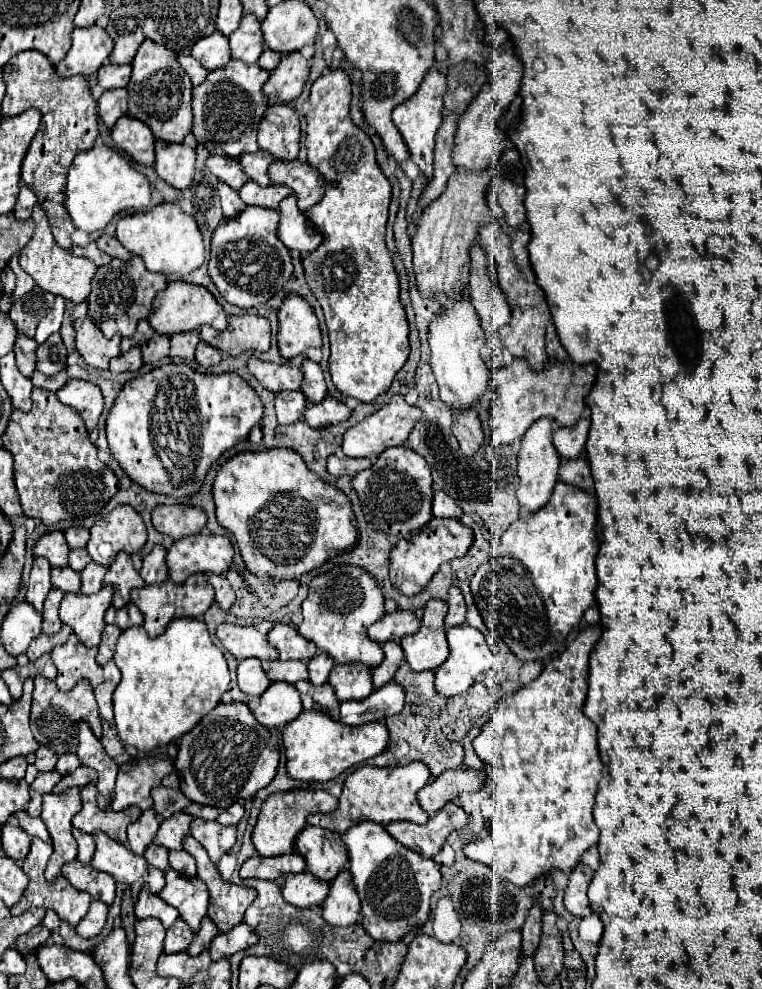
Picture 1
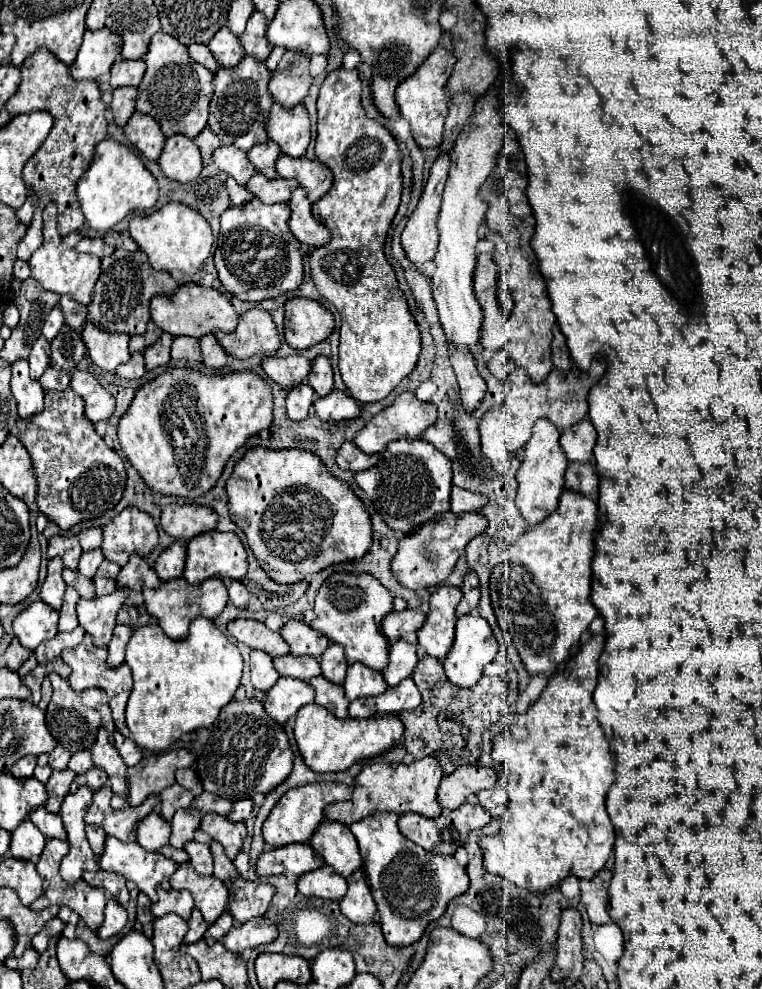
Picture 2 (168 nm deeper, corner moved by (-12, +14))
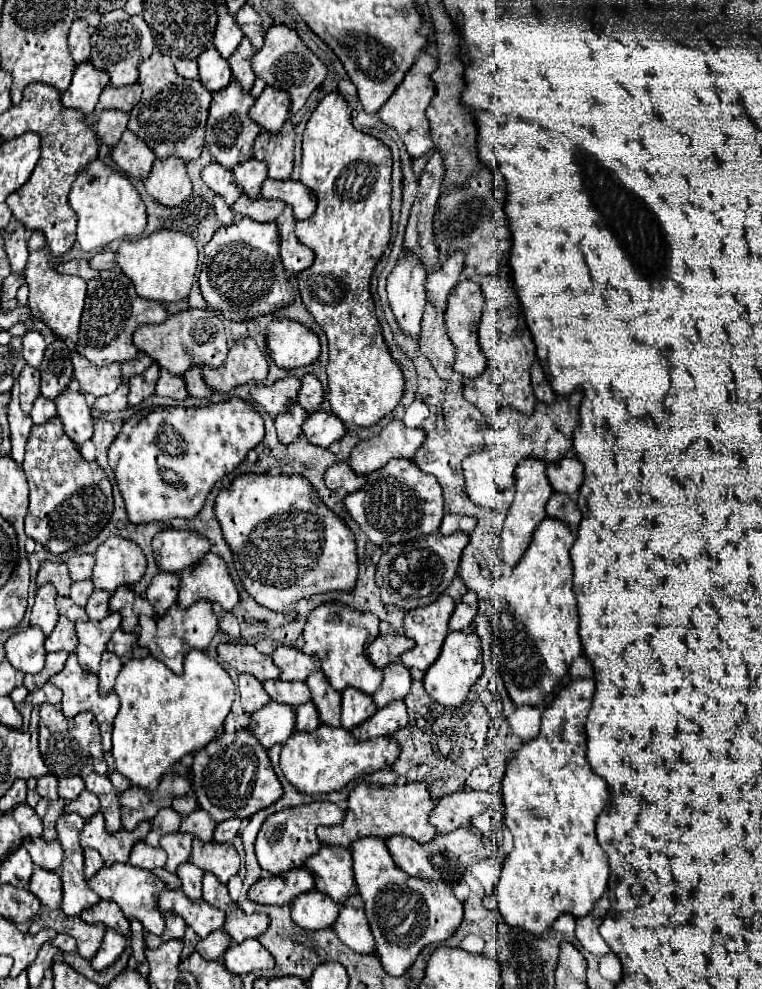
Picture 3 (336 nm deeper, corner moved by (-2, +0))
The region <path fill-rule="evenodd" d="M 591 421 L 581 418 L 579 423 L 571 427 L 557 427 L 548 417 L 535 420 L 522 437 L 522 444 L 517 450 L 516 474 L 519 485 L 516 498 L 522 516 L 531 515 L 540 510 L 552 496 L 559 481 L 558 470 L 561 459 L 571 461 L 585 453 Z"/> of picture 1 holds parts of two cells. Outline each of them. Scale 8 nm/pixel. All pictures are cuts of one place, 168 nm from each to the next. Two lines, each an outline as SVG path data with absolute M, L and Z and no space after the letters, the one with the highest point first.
M548 417L535 420L522 437L522 444L517 450L518 468L516 468L516 474L519 485L516 490L516 498L522 516L531 515L540 510L550 500L559 481L558 470L561 459L553 445L555 427L555 422Z
M581 418L574 426L555 427L553 445L560 459L571 461L584 455L590 425L588 418Z

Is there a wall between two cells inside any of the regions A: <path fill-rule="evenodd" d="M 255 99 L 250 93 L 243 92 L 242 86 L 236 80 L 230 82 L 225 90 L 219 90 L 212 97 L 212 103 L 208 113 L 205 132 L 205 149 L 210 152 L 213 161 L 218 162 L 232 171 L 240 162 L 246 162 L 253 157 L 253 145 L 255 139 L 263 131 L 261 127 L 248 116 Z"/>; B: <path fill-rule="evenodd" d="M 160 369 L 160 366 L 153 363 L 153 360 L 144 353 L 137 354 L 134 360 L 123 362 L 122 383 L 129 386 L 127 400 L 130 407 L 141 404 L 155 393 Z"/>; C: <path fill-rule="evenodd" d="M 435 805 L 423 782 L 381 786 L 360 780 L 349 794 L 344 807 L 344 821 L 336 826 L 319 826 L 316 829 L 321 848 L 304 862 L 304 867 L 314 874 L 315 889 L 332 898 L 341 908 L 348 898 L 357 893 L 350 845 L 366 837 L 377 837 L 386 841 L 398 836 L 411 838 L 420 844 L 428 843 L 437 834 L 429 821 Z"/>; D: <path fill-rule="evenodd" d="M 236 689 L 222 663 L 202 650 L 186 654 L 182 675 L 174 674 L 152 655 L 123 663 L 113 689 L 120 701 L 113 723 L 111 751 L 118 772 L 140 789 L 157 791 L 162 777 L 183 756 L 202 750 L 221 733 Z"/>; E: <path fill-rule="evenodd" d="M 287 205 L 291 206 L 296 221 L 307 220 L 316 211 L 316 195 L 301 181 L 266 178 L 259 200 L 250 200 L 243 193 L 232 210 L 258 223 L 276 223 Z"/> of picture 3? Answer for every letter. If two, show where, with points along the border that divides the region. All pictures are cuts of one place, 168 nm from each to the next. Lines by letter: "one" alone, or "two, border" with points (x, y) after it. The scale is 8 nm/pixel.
A: one
B: two, border (152, 362), (141, 373), (133, 376), (127, 383)
C: two, border (321, 845), (325, 843), (348, 849)
D: one
E: two, border (260, 197), (280, 199), (287, 204)

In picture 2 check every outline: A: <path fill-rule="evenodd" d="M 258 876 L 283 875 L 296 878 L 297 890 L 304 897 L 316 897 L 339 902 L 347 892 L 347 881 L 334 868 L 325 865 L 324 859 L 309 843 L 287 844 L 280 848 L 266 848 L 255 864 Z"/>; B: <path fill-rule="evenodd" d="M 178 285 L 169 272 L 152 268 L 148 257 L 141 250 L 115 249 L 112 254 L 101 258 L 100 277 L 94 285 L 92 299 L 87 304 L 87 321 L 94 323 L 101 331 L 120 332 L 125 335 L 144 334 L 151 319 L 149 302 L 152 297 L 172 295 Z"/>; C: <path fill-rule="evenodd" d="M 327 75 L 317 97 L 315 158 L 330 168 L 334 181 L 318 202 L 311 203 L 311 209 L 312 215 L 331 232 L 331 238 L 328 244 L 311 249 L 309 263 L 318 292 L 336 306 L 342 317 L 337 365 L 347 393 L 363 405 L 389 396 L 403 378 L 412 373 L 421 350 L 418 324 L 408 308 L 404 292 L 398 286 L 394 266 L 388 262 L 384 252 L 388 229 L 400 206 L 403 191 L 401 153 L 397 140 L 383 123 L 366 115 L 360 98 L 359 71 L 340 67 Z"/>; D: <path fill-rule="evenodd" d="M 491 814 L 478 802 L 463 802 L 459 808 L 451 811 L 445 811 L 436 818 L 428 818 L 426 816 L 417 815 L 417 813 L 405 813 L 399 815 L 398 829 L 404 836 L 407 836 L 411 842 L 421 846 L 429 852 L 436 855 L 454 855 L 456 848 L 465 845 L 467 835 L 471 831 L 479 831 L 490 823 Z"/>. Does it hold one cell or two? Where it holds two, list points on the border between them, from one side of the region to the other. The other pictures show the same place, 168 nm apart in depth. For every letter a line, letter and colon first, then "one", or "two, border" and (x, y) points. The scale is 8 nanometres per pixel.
A: two, border (324, 865), (322, 864), (296, 878)
B: one
C: one
D: one

